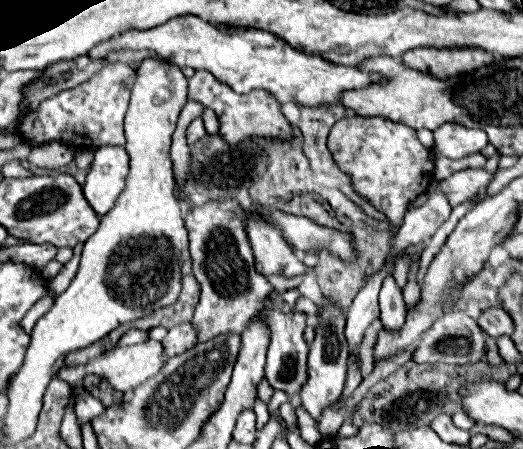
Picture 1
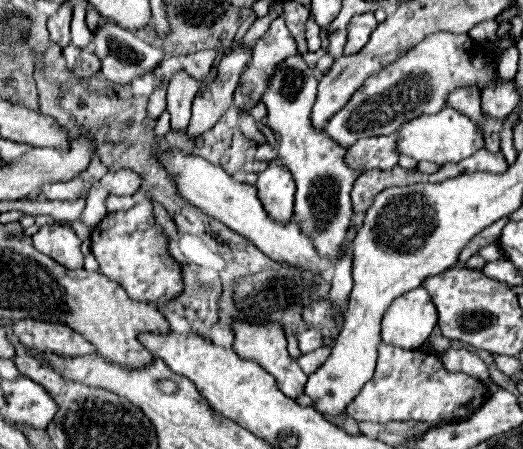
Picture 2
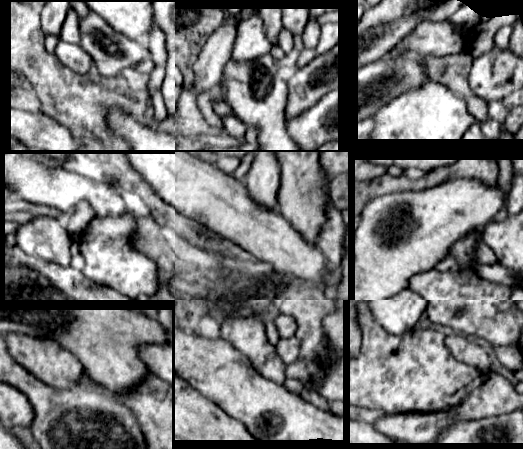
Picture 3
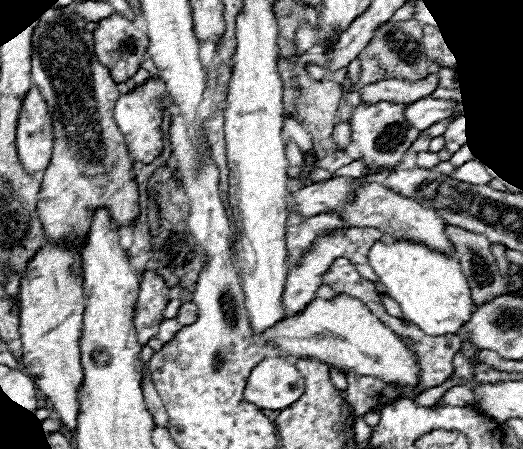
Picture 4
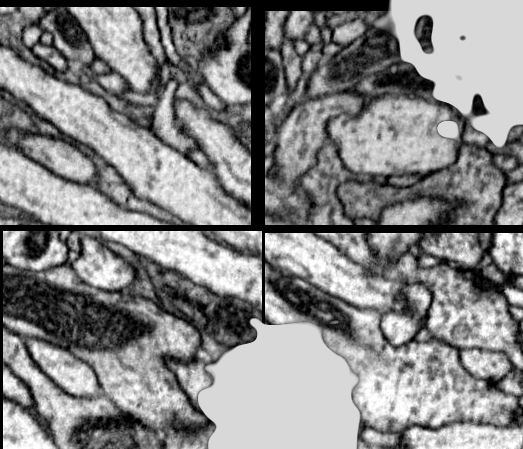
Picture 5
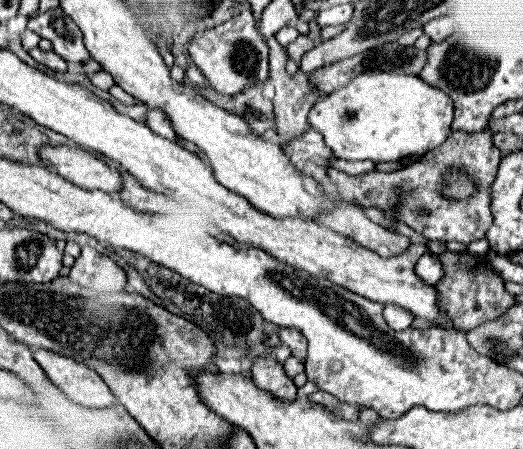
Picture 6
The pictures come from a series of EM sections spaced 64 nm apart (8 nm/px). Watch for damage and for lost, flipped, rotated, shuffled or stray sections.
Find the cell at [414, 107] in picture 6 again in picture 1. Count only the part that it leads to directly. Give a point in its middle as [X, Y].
[125, 368]

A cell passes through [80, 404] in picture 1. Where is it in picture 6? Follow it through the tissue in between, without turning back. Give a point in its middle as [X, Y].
[485, 63]

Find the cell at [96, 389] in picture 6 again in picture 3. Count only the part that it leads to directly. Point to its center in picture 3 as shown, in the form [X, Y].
[46, 359]

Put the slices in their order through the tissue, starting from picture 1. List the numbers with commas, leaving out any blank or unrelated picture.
1, 2, 3, 4, 5, 6

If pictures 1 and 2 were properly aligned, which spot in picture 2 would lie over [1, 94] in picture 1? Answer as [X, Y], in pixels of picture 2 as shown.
[484, 434]

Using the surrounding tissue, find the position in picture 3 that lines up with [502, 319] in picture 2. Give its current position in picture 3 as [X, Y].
[489, 303]

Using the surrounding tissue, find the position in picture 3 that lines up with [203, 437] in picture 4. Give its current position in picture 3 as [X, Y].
[401, 389]

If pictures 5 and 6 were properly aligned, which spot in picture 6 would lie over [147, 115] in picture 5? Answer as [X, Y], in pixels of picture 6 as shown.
[152, 115]

